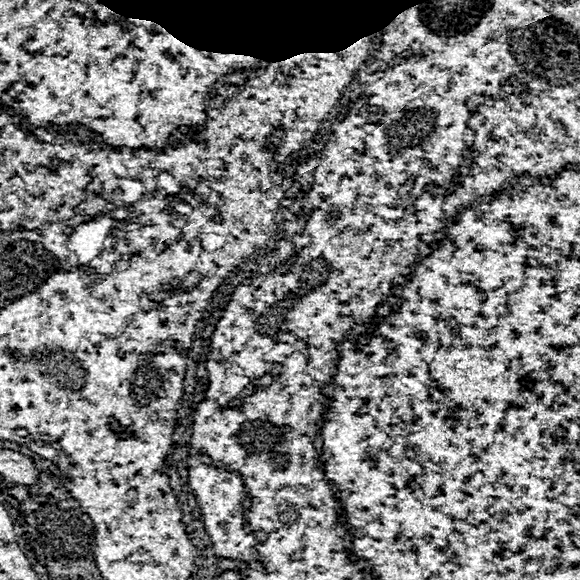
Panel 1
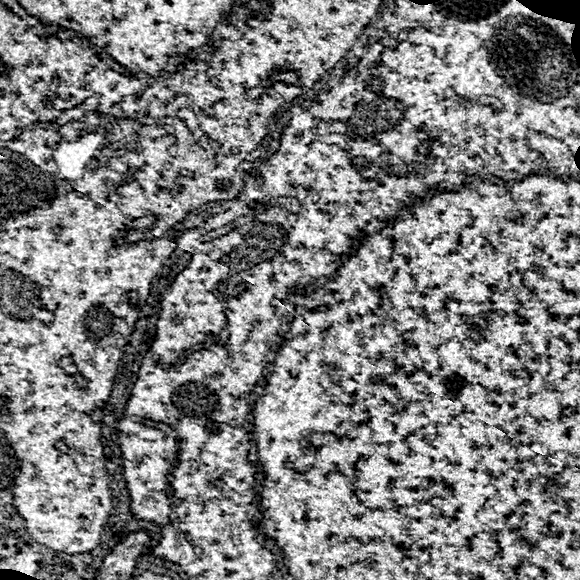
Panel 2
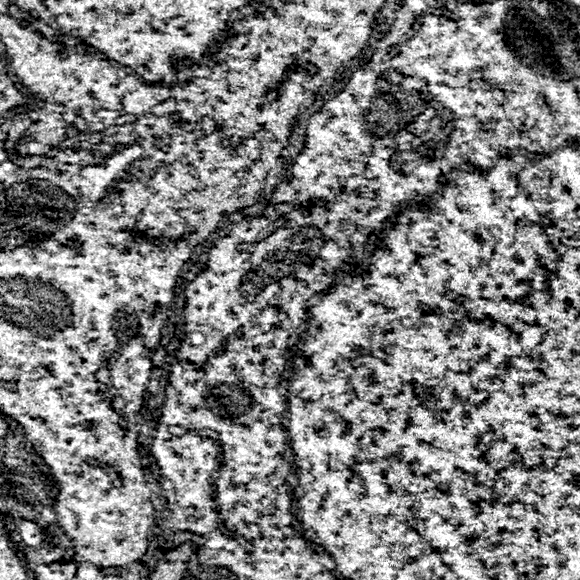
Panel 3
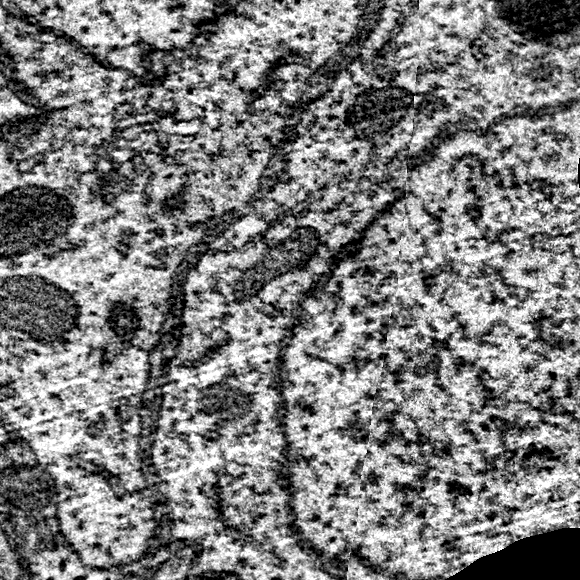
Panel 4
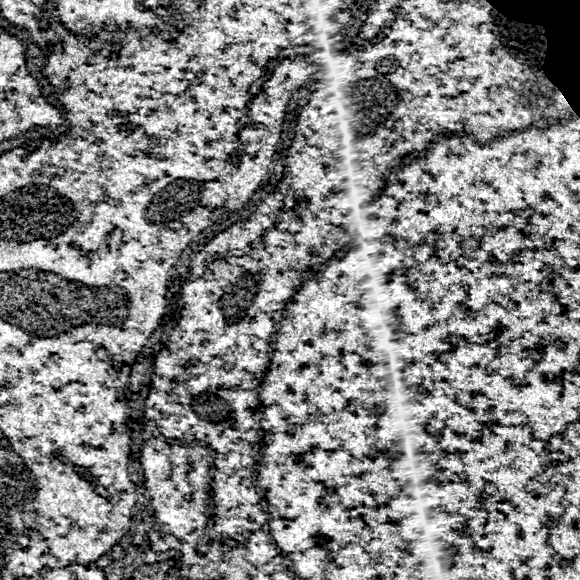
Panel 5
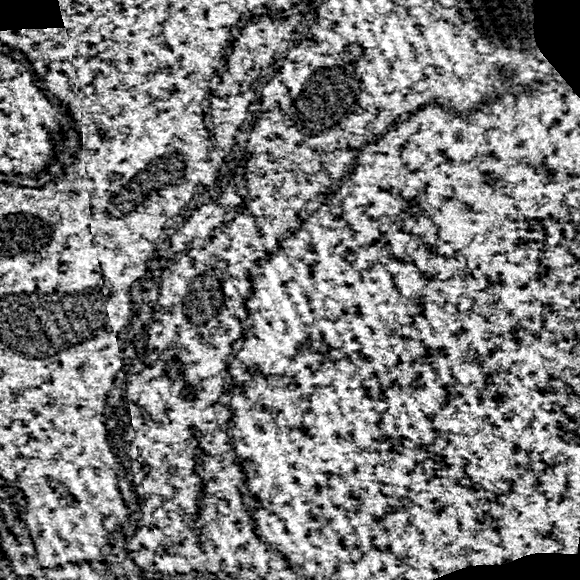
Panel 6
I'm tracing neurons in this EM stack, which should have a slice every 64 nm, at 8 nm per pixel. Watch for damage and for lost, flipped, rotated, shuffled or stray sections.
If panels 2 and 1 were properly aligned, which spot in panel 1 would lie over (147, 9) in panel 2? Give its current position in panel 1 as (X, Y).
(136, 79)

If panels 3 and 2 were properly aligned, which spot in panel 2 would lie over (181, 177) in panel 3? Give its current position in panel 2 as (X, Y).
(151, 162)

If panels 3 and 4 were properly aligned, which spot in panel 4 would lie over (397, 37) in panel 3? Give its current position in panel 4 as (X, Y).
(388, 33)

